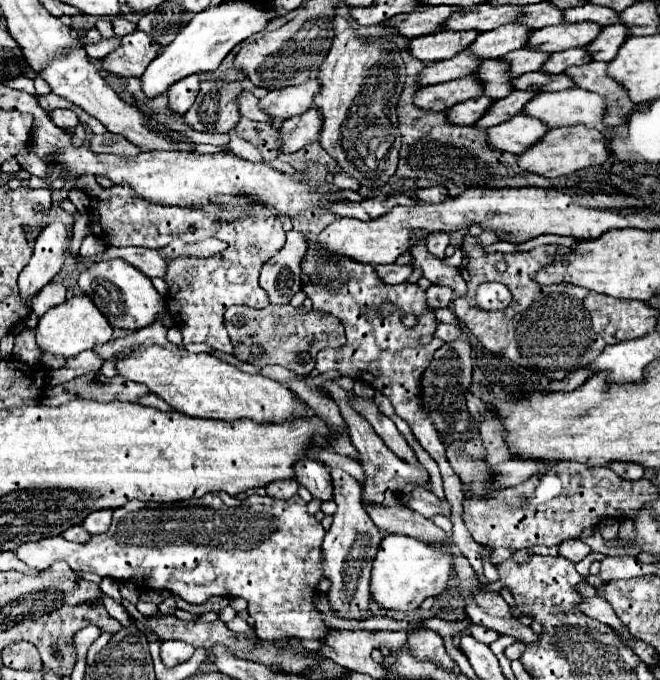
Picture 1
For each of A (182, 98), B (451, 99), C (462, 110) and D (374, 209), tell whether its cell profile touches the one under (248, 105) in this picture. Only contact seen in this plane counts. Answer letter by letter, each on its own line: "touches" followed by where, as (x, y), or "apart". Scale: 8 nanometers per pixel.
A: apart
B: apart
C: apart
D: apart

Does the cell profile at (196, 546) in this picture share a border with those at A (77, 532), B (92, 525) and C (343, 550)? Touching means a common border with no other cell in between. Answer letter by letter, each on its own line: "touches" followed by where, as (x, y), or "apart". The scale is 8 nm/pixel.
A: touches (76, 541)
B: touches (108, 526)
C: touches (321, 556)

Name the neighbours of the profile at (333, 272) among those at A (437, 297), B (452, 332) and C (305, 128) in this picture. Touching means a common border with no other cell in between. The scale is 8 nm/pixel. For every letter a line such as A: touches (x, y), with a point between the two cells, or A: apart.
A: touches (427, 303)
B: touches (436, 336)
C: apart

